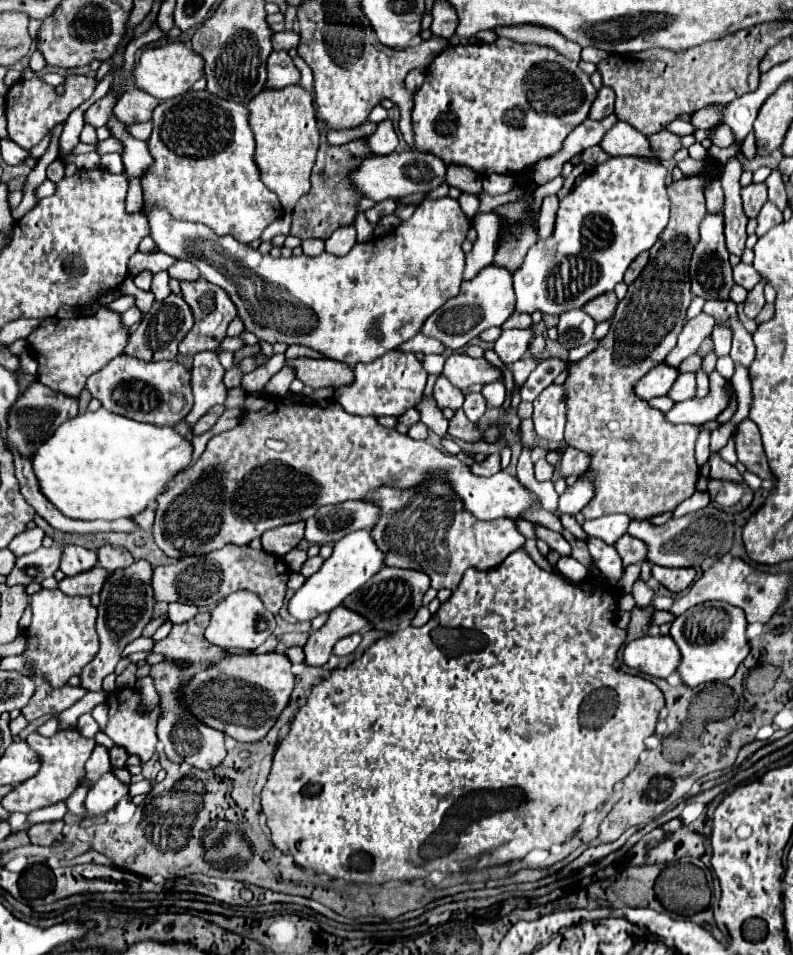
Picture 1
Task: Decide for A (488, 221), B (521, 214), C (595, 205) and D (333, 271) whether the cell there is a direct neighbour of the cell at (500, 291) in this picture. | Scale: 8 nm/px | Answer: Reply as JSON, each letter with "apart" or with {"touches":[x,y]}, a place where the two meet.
{"A":{"touches":[477,274]},"B":{"touches":[502,268]},"C":{"touches":[513,291]},"D":{"touches":[441,306]}}

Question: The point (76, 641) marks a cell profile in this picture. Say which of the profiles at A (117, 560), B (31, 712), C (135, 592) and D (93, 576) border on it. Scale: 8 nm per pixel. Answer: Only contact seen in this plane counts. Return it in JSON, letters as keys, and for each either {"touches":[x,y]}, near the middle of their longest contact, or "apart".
{"A":"apart","B":{"touches":[50,685]},"C":{"touches":[97,637]},"D":{"touches":[71,594]}}

